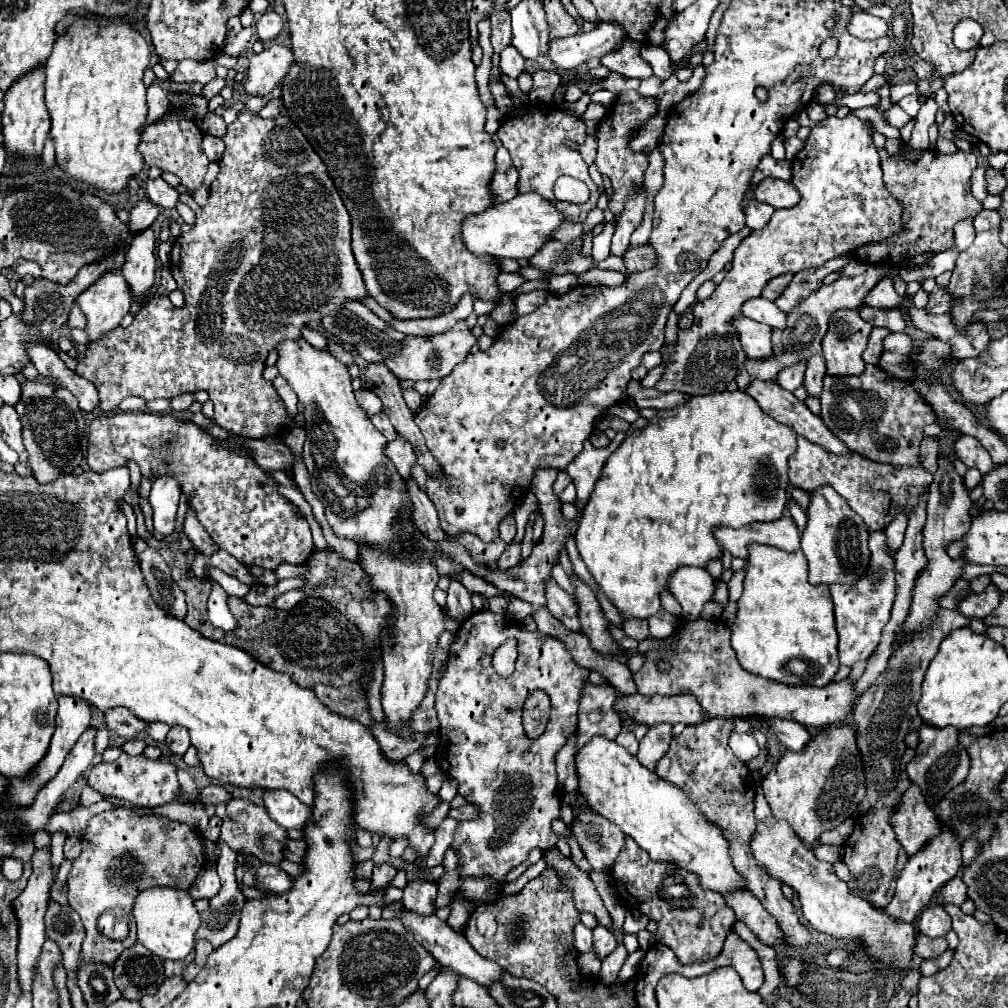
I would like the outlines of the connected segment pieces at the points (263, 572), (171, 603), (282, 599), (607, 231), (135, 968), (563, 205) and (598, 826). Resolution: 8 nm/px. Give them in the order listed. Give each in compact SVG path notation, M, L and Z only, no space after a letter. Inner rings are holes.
M250 567L250 571L252 571L252 575L254 577L258 577L258 581L260 583L264 583L264 585L274 585L278 579L276 579L276 575L274 575L274 571L268 571L268 569L260 569L260 567Z
M148 547L138 555L140 561L140 569L144 575L144 581L150 589L152 599L156 599L156 603L160 603L160 607L170 615L176 617L180 621L184 621L186 617L186 595L184 591L174 583L172 579L172 571L168 567L168 563L162 559L162 555L158 553L156 547Z
M292 589L292 591L288 591L288 593L284 593L284 595L280 595L274 603L270 603L272 607L276 607L276 609L282 609L282 611L286 611L286 609L292 609L296 603L300 603L302 599L306 599L306 593L304 591L300 591L300 589Z
M606 223L604 231L594 237L594 245L592 245L594 265L600 263L600 261L604 261L610 255L610 239L612 239L612 233L614 233L614 227L610 223Z
M140 943L126 949L114 963L114 983L126 999L154 995L162 981L162 961Z
M526 103L526 105L520 105L520 107L512 109L506 115L506 119L502 121L502 125L498 129L498 137L500 137L502 145L510 151L512 163L518 169L520 193L528 193L528 191L540 193L544 199L548 199L552 205L556 205L558 211L562 211L566 215L566 219L572 221L572 223L584 221L588 211L596 207L598 187L588 175L588 165L584 163L580 151L572 151L570 147L564 145L564 139L572 139L580 145L588 139L588 131L586 131L586 125L584 125L582 119L562 113L562 109L558 109L552 103ZM562 175L570 175L570 177L580 179L582 183L588 185L588 189L590 189L588 203L574 205L574 203L568 203L568 201L558 201L554 197L554 193L552 193L554 181Z
M588 811L572 823L572 829L592 869L598 873L612 871L614 861L626 841L626 835L620 831L620 827L616 827L602 815Z

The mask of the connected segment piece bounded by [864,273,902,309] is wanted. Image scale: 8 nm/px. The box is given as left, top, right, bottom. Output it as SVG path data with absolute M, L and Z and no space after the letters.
M892 273L878 281L878 285L868 293L868 297L864 299L864 303L872 305L872 307L886 307L886 309L902 305L902 297L894 291Z

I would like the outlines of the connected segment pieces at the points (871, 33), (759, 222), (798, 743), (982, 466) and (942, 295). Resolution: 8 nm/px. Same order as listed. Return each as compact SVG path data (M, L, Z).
M858 11L852 15L848 31L858 39L878 39L878 37L888 35L888 23L880 17Z
M752 199L752 203L746 207L746 227L750 229L762 229L770 217L774 213L774 208L768 203L760 203L756 199Z
M772 719L772 731L780 739L780 743L790 751L802 751L812 739L810 733L800 723L786 719Z
M962 435L960 439L956 439L954 443L954 455L966 465L966 467L976 467L980 469L982 475L986 475L994 463L988 455L988 451L984 451L984 447L980 445L978 439L972 439L968 435Z
M934 287L934 291L930 293L930 301L926 305L926 311L928 313L948 313L950 311L950 295L946 289L942 287Z

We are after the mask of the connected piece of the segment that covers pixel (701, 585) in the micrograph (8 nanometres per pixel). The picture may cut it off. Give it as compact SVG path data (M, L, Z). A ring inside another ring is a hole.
M680 567L668 583L668 591L682 605L682 619L700 619L702 607L714 599L716 581L702 567Z

